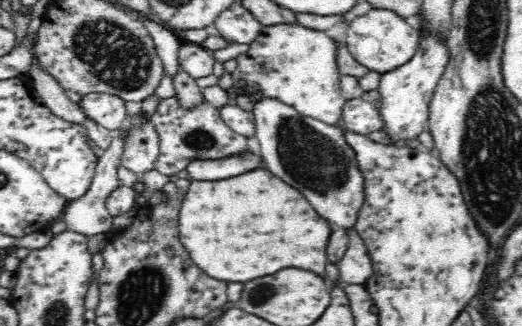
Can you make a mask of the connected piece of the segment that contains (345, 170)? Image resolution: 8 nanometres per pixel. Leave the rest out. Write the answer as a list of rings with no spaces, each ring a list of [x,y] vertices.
[[[268,96],[257,99],[252,106],[254,136],[268,169],[302,191],[312,207],[324,219],[336,223],[338,229],[354,228],[364,201],[364,178],[342,127],[304,116],[292,106]]]

